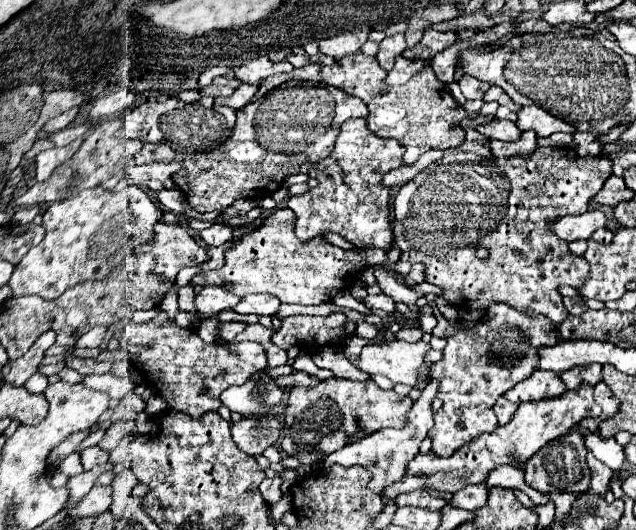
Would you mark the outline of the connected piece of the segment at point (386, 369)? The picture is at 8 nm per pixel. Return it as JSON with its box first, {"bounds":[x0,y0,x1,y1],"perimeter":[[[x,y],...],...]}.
{"bounds":[357,340,431,387],"perimeter":[[[396,340],[383,345],[366,345],[361,351],[357,367],[371,375],[385,375],[393,383],[413,387],[417,381],[417,369],[423,365],[423,357],[429,349],[431,345],[422,340],[416,343]]]}

